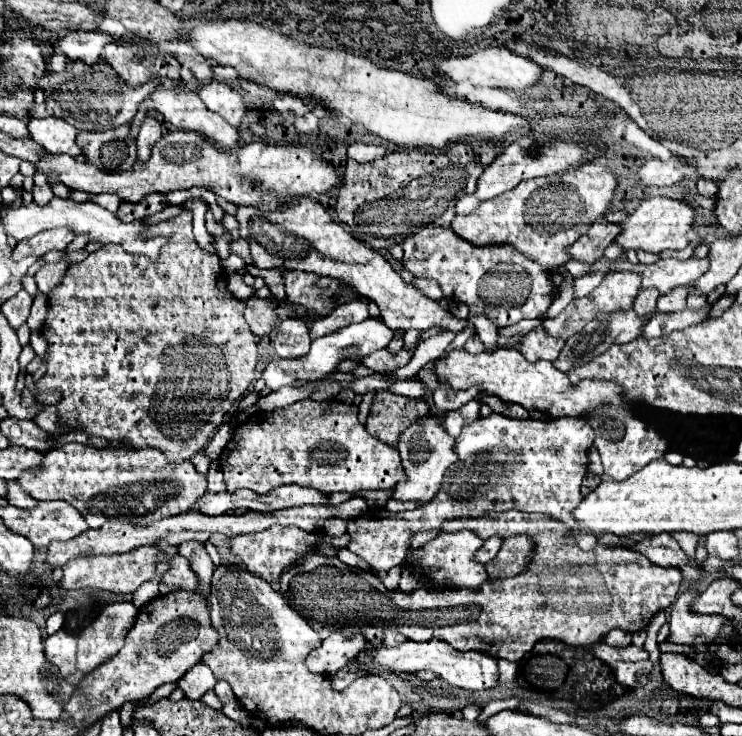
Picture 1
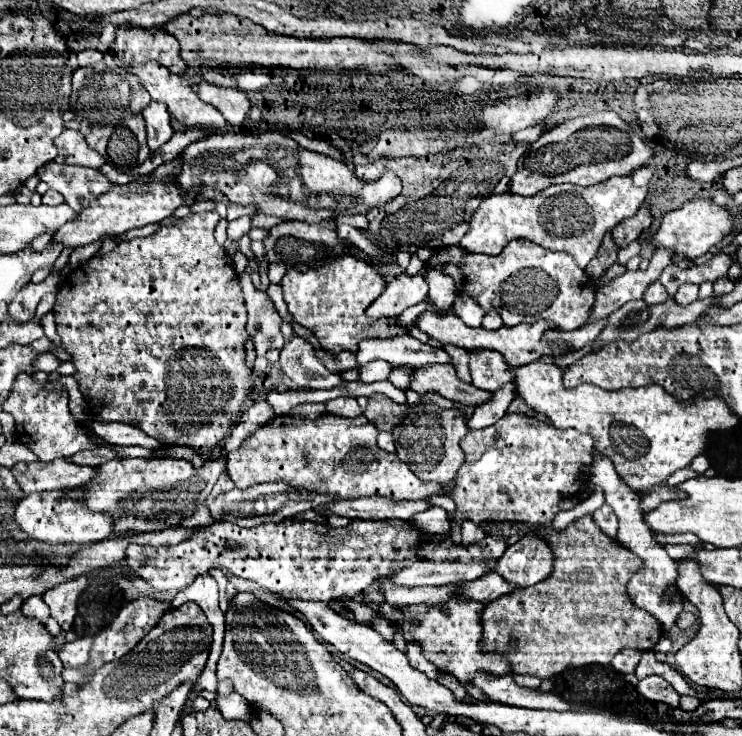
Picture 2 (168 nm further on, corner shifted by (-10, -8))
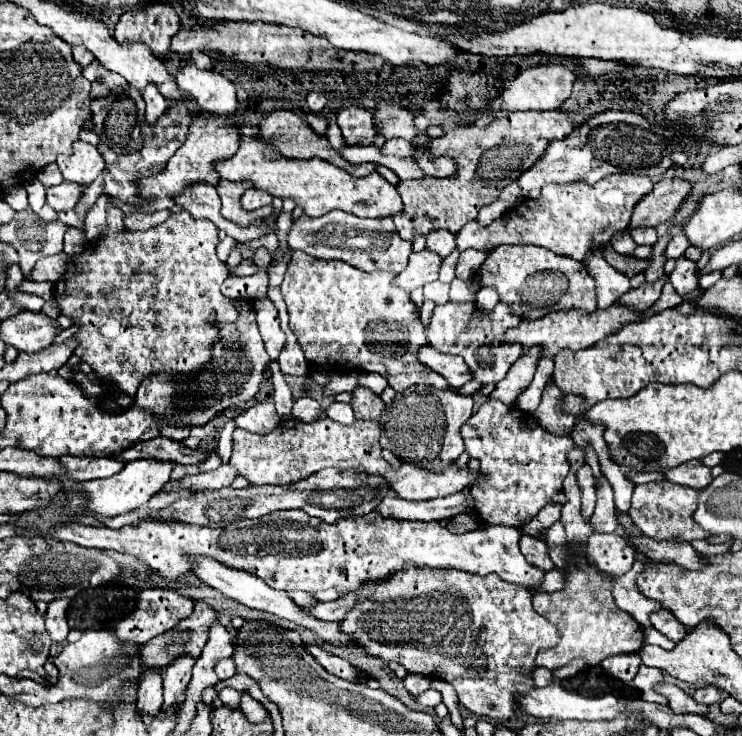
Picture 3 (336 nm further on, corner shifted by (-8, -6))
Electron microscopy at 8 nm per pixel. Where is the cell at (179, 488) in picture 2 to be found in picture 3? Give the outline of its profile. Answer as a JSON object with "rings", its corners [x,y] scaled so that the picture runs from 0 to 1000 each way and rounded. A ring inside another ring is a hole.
{"rings":[[[302,630],[291,641],[272,641],[267,647],[251,647],[243,655],[232,652],[229,658],[224,658],[221,666],[235,666],[240,660],[248,660],[248,663],[253,663],[259,668],[280,666],[280,663],[305,663],[305,660],[313,660],[313,655],[318,649],[321,649],[321,641],[310,630]]]}

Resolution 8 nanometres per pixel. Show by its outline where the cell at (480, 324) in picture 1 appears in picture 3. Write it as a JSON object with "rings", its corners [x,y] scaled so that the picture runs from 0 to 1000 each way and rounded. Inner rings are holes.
{"rings":[[[658,389],[658,391],[650,391],[644,399],[642,399],[642,410],[647,413],[647,418],[666,418],[666,410],[671,410],[671,397],[666,389]]]}

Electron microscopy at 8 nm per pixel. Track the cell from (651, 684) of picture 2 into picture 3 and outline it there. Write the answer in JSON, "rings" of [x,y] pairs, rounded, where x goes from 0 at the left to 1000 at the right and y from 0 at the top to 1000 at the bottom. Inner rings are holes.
{"rings":[[[895,927],[884,935],[889,943],[895,943],[903,951],[903,962],[911,970],[943,970],[943,973],[954,973],[957,962],[951,957],[941,957],[935,948],[930,948],[927,943],[922,943],[914,932]]]}

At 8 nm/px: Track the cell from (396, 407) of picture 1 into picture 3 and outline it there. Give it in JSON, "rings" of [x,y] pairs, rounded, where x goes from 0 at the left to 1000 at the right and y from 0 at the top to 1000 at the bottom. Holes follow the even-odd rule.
{"rings":[[[485,524],[474,530],[472,552],[477,557],[480,571],[509,571],[518,557],[518,546],[512,543],[512,538]]]}

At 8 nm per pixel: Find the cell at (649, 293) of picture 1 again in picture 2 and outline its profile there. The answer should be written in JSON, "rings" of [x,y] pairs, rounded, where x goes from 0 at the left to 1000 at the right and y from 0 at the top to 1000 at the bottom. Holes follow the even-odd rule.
{"rings":[[[881,383],[879,389],[873,389],[873,394],[868,397],[868,410],[873,416],[879,413],[889,413],[889,410],[898,410],[903,405],[903,399],[898,397],[898,391],[889,386],[889,383]]]}

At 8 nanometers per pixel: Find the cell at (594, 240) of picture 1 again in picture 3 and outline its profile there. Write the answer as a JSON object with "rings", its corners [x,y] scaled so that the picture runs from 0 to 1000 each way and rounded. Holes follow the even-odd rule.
{"rings":[[[892,242],[889,247],[884,247],[881,258],[860,274],[860,283],[854,283],[854,293],[846,313],[863,307],[884,310],[889,304],[898,304],[911,291],[916,277],[925,272],[930,258],[933,250],[927,245]]]}

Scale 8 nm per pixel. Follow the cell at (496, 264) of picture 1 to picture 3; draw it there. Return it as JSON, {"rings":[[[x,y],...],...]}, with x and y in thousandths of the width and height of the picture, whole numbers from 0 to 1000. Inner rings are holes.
{"rings":[[[677,332],[663,340],[658,353],[644,367],[650,389],[666,389],[674,399],[674,408],[687,413],[701,429],[730,432],[739,424],[790,418],[798,424],[803,413],[803,380],[792,372],[784,356],[752,348],[739,337],[728,334],[685,334]]]}

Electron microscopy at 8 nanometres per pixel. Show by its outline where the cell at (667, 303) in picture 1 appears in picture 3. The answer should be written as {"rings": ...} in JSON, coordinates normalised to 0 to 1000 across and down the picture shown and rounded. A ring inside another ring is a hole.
{"rings":[[[916,348],[911,353],[911,361],[903,372],[903,383],[911,391],[911,397],[916,402],[922,402],[925,397],[933,397],[941,389],[941,378],[938,378],[938,359],[922,348]]]}

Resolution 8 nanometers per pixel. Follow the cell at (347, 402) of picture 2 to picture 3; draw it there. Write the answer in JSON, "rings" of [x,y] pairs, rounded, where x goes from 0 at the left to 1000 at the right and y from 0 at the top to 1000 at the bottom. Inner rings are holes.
{"rings":[[[447,546],[445,554],[439,557],[442,568],[458,573],[458,576],[474,576],[477,573],[477,560],[472,557],[472,549],[461,549],[461,546]]]}

